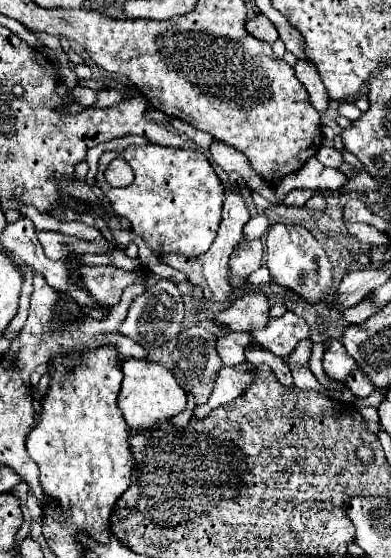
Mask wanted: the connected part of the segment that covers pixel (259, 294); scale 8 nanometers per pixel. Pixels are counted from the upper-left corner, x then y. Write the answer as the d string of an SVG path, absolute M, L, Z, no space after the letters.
M251 287L239 299L235 299L231 307L221 311L215 321L227 323L231 331L249 331L251 327L263 327L263 323L267 323L269 309L271 303L263 289Z

